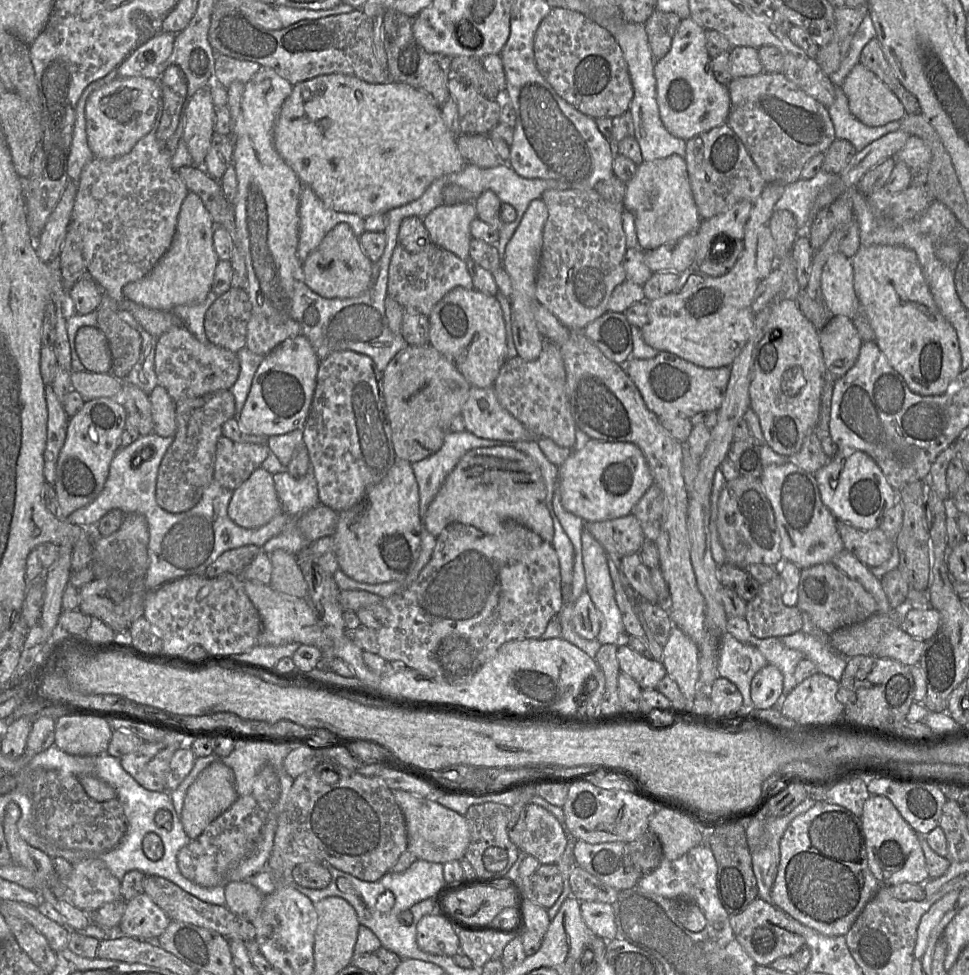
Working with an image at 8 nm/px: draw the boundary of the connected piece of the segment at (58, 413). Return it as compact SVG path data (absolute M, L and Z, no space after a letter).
M51 384L45 385L45 398L48 417L43 474L46 482L53 485L58 456L66 439L69 418Z

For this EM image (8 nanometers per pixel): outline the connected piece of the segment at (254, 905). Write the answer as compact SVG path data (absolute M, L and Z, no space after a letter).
M244 880L227 882L225 898L225 905L231 912L253 922L265 895L252 885L250 880Z

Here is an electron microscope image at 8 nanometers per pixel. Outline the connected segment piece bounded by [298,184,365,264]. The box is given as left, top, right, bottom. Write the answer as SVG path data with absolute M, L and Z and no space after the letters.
M304 184L301 185L298 214L298 258L302 264L337 224L348 224L358 238L365 232L362 217L326 207L313 190Z

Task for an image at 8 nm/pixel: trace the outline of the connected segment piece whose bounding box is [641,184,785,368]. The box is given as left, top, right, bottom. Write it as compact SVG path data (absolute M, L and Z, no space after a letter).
M769 184L753 203L745 226L743 251L725 275L712 277L696 267L680 273L677 288L648 304L648 322L641 328L646 344L657 351L670 352L703 368L731 366L747 344L754 328L752 301L761 282L756 269L758 234L767 226L785 187Z

